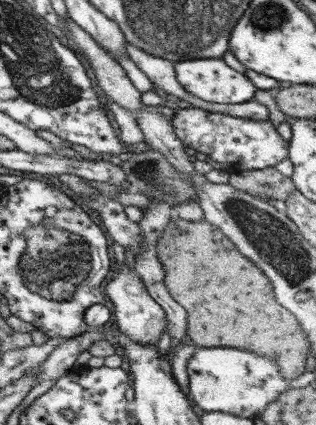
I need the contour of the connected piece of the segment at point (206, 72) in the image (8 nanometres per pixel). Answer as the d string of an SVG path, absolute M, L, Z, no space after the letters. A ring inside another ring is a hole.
M183 60L175 63L175 75L179 84L195 98L217 104L241 104L251 101L256 86L251 80L233 68L229 68L223 60Z

